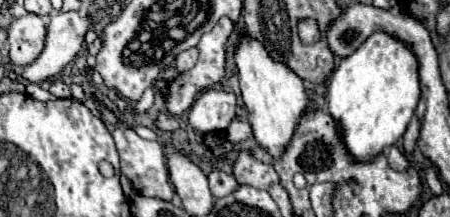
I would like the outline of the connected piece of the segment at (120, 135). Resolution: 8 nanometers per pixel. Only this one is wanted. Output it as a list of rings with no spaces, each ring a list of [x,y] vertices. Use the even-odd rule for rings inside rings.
[[[97,102],[97,108],[101,110],[103,114],[103,122],[107,124],[109,132],[113,134],[115,138],[115,144],[117,144],[117,150],[119,150],[119,158],[121,158],[121,172],[131,180],[133,188],[143,194],[143,196],[155,196],[155,198],[161,198],[161,200],[171,200],[173,196],[173,188],[169,184],[169,176],[167,176],[167,170],[165,170],[165,156],[163,156],[163,148],[157,144],[157,142],[151,142],[151,140],[143,140],[135,134],[135,130],[131,130],[127,124],[119,122],[107,108],[103,108],[99,102]]]

